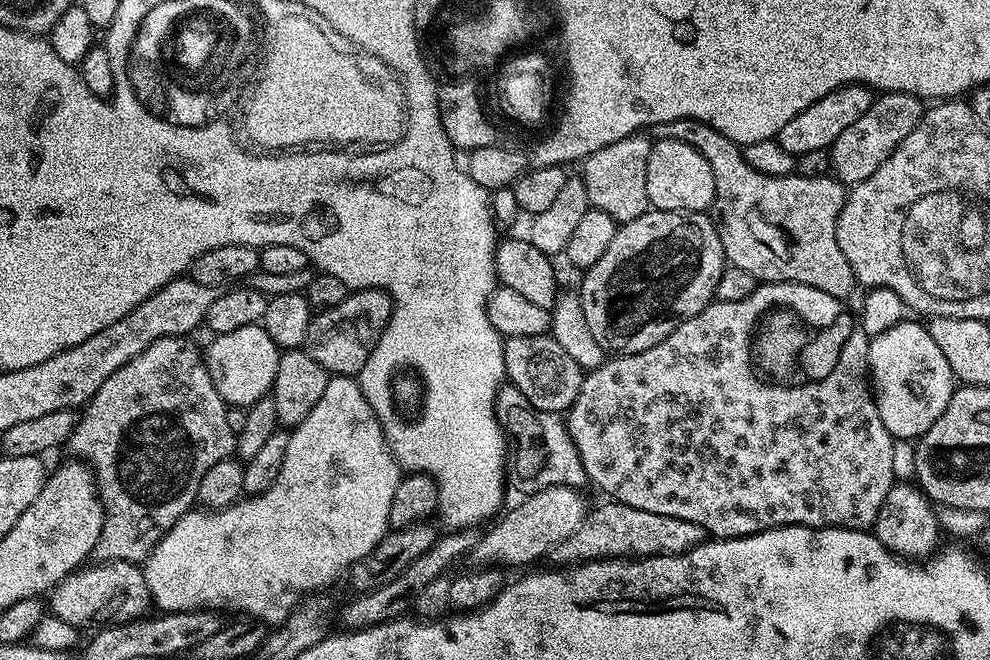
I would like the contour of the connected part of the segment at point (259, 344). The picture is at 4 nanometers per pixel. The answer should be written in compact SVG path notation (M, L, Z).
M242 326L242 330L230 330L230 334L213 335L211 339L208 348L203 349L204 364L210 370L214 390L218 390L225 404L246 410L271 393L281 349L263 326Z

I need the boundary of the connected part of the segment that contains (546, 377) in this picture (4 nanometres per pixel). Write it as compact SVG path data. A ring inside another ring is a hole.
M551 334L507 337L504 341L504 375L507 383L526 394L530 407L561 414L567 413L576 401L585 378L578 362L558 346Z

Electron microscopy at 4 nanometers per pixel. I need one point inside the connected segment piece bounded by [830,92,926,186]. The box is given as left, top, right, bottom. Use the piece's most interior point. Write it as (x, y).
(859, 150)

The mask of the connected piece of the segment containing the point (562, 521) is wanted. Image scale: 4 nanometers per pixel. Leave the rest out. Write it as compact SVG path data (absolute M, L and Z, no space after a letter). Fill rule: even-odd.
M552 486L541 492L525 495L521 504L514 505L508 513L505 511L491 525L493 528L481 535L479 542L471 550L471 563L476 566L507 566L509 569L516 568L519 564L535 565L532 564L535 560L542 559L547 552L549 555L562 541L570 538L570 534L574 534L574 530L578 530L578 526L584 521L586 507L584 508L584 500L580 495L577 489L566 486Z

